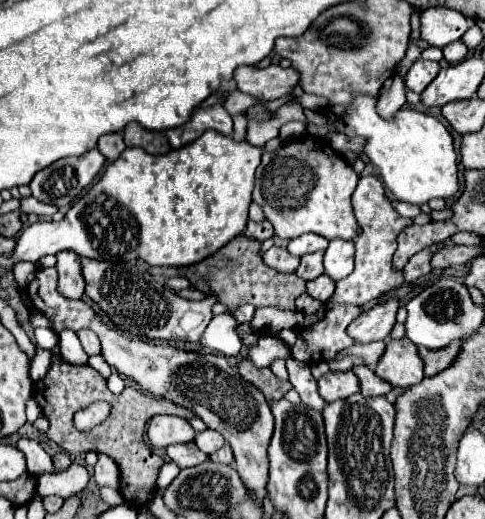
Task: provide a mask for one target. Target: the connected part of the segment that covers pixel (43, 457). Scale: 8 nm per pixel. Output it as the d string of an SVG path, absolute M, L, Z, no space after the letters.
M21 437L17 441L17 449L25 453L27 457L27 471L29 473L53 473L53 463L51 463L51 457L45 453L45 449L33 441L33 439L25 439Z

